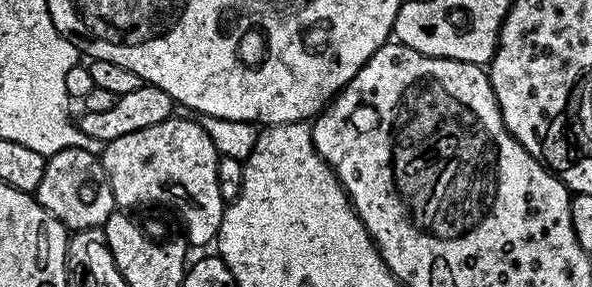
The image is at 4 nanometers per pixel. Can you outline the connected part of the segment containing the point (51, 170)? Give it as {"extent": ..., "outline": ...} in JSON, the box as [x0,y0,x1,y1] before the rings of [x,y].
{"extent":[37,148,117,230],"outline":[[[80,148],[61,150],[47,157],[37,199],[39,205],[68,230],[102,229],[117,208],[102,159],[96,153]]]}

